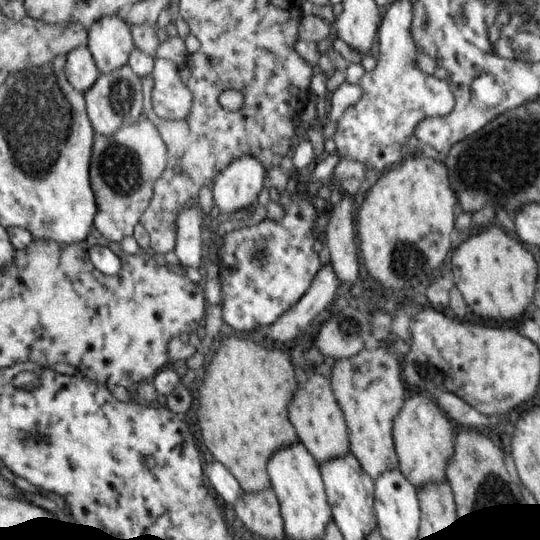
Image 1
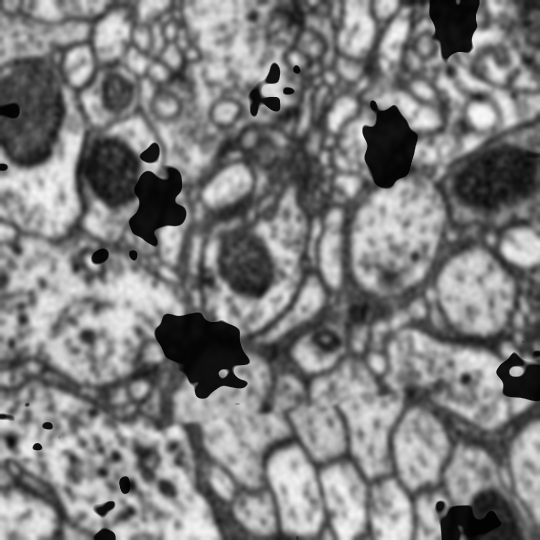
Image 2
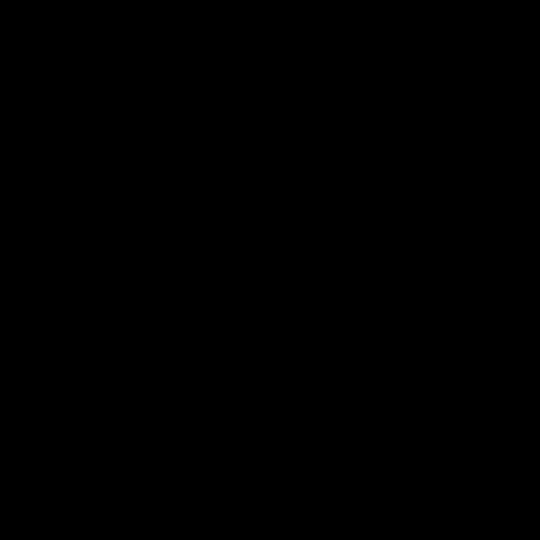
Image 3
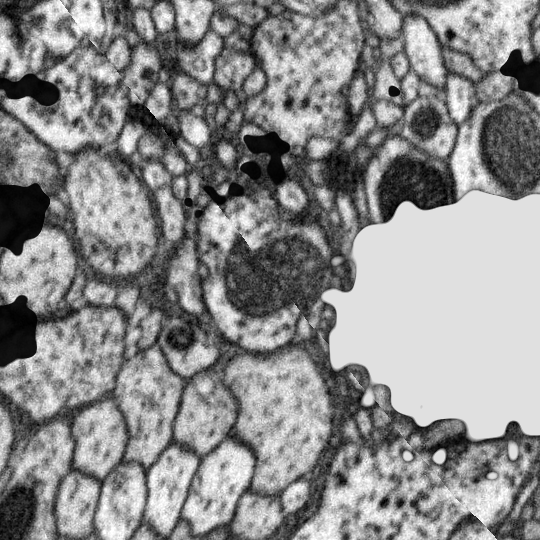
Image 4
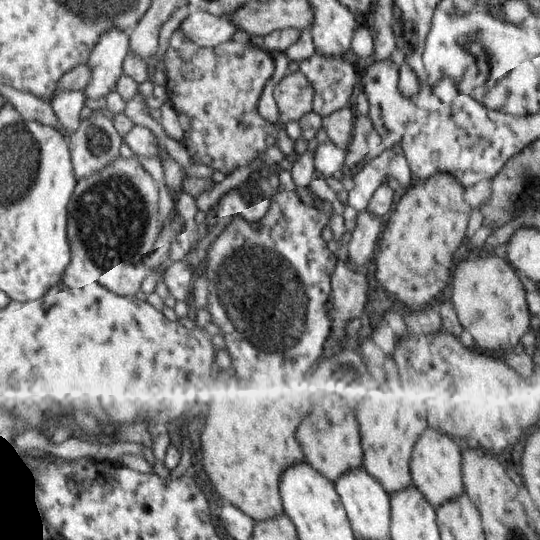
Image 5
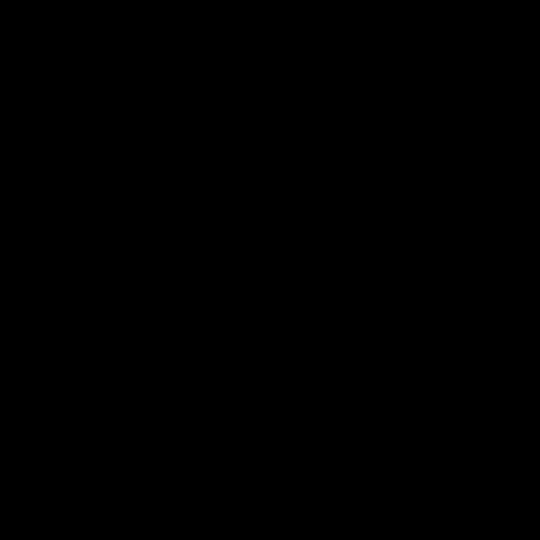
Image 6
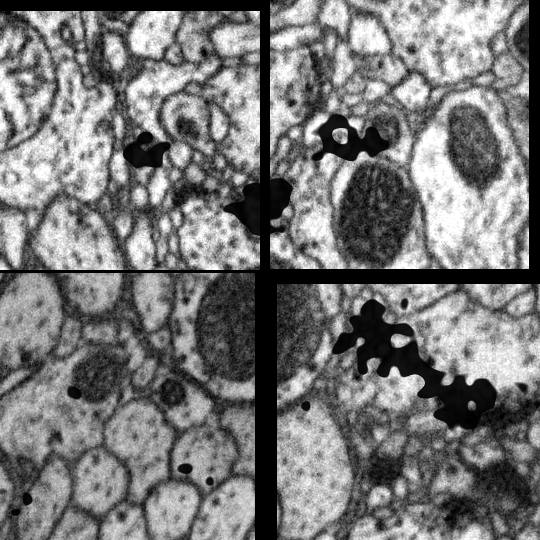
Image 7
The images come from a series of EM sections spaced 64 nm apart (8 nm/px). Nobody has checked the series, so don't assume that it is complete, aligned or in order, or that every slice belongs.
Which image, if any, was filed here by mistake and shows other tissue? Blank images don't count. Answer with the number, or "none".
none

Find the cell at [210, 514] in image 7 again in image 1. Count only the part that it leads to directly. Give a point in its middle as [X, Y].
[295, 477]

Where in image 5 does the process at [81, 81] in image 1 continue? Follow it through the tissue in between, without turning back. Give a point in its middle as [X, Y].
[71, 107]

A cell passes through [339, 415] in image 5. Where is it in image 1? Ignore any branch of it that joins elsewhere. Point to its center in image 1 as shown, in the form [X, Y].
[314, 414]

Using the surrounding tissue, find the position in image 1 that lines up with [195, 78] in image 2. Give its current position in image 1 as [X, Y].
[201, 70]

